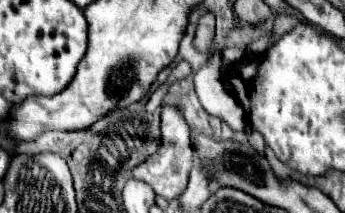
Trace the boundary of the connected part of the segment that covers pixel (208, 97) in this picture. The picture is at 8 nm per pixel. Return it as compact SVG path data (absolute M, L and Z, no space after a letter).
M214 52L208 56L206 64L194 74L194 90L202 104L202 108L210 114L226 122L234 132L246 130L246 116L240 104L232 94L228 94L220 80L222 52Z

